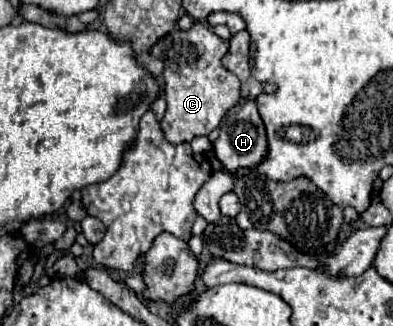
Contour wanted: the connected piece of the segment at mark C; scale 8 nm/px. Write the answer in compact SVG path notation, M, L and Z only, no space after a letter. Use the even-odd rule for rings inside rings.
M194 22L188 32L174 30L168 36L164 36L154 48L154 56L162 56L164 60L164 92L166 92L166 114L162 120L162 130L166 138L172 144L182 144L182 142L192 142L196 136L208 136L214 128L218 128L220 120L226 116L226 112L234 106L240 104L240 80L234 76L234 72L226 70L222 66L222 56L228 52L228 40L222 40L216 36L206 24Z

